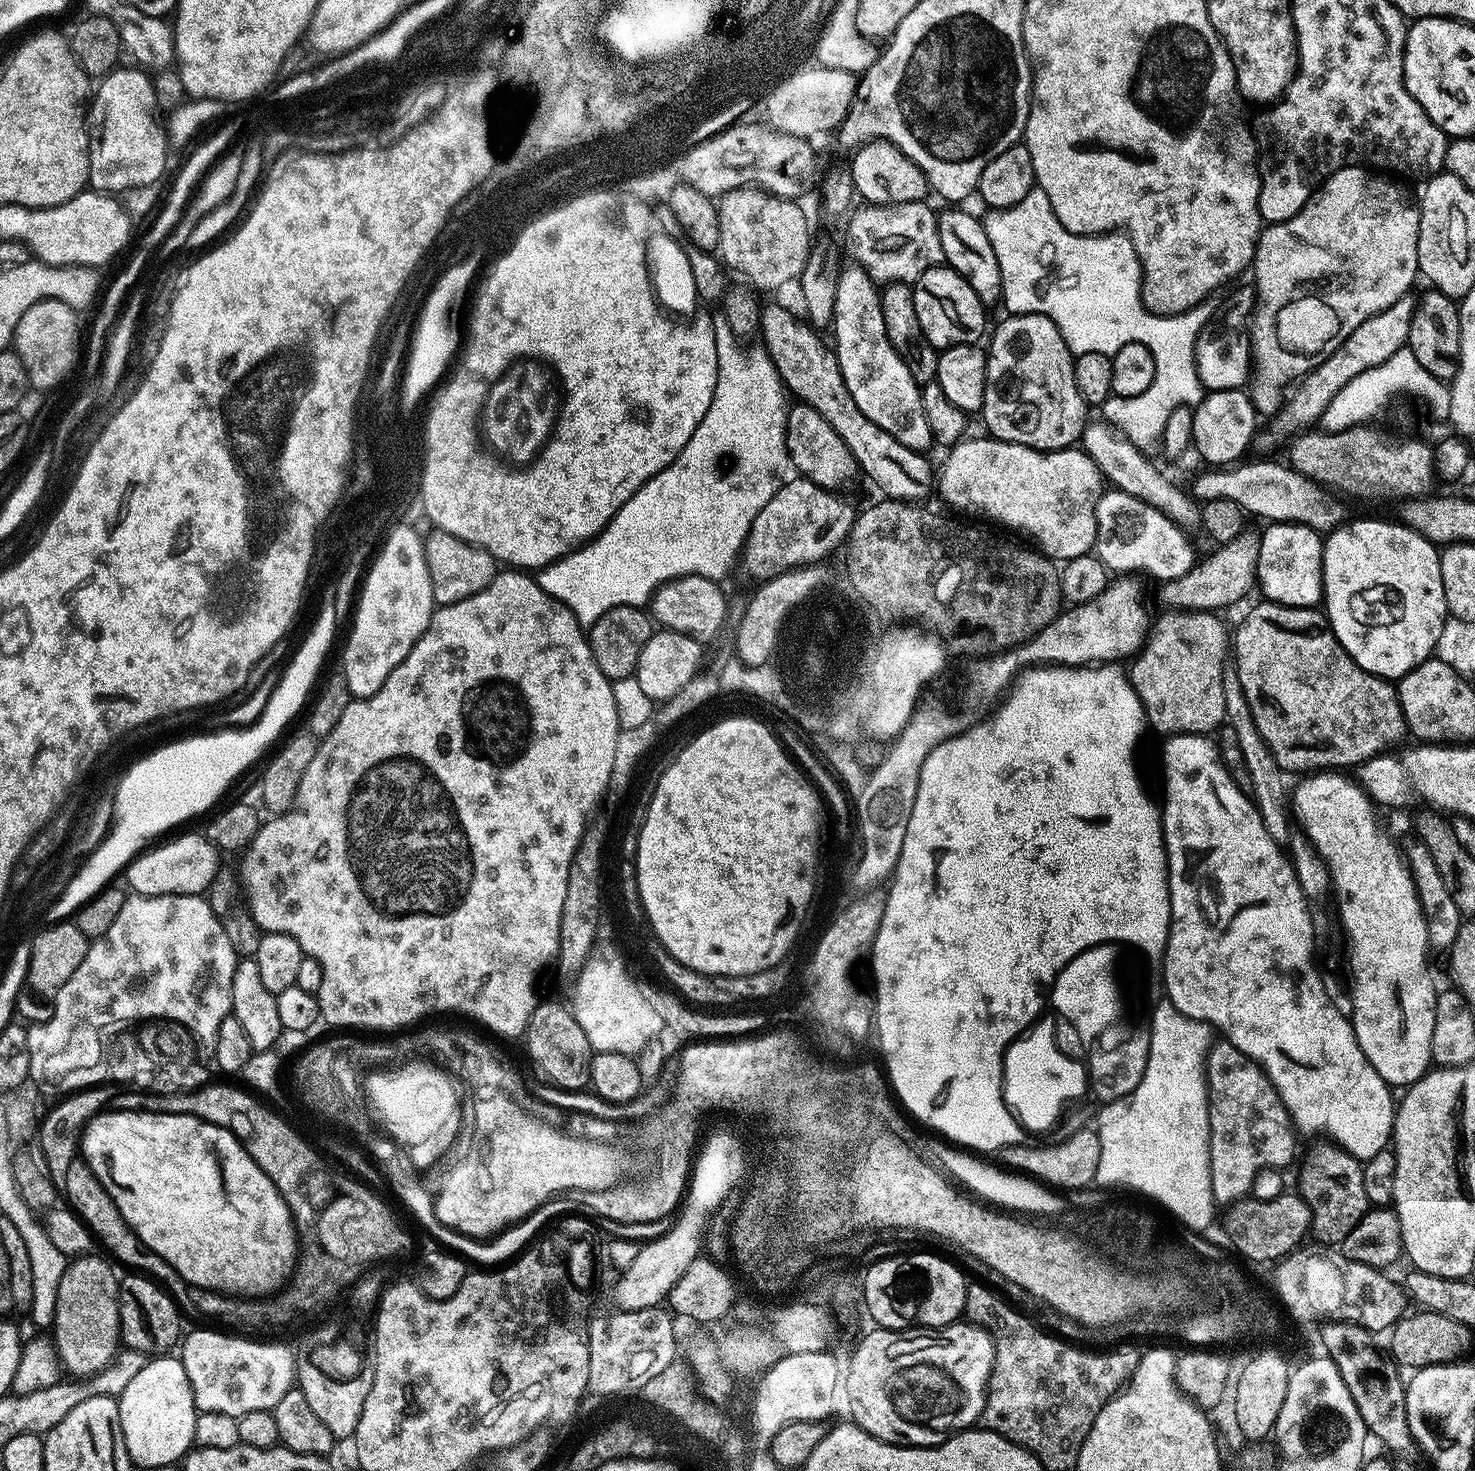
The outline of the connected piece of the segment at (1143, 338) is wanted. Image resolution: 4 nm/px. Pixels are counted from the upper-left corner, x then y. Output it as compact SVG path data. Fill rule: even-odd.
M1033 186L1030 194L1026 194L1026 198L1022 198L1022 202L1018 202L1009 208L1001 208L992 210L983 217L982 223L986 234L990 238L990 246L994 246L994 258L998 258L998 266L1002 274L1002 297L1003 307L1008 307L1009 313L1021 316L1027 312L1037 312L1046 318L1050 318L1054 322L1054 326L1058 326L1058 330L1062 334L1062 338L1066 342L1066 346L1073 354L1093 351L1094 344L1092 340L1116 340L1115 342L1135 342L1146 346L1150 350L1150 354L1154 354L1154 362L1156 363L1156 377L1154 382L1150 382L1150 390L1146 390L1137 396L1126 396L1123 398L1109 398L1104 401L1102 411L1104 411L1103 419L1111 424L1124 439L1129 440L1133 446L1141 450L1148 450L1152 443L1159 441L1164 435L1164 427L1170 418L1170 414L1174 414L1174 410L1179 404L1187 404L1195 406L1204 399L1206 392L1201 387L1199 374L1196 372L1195 366L1195 344L1196 336L1202 330L1205 323L1210 319L1210 313L1207 312L1207 307L1197 306L1191 308L1190 311L1184 312L1181 316L1155 316L1153 312L1148 311L1144 307L1144 300L1140 296L1140 259L1134 250L1134 246L1130 242L1130 238L1123 234L1081 234L1071 232L1062 226L1062 222L1058 222L1058 218L1054 214L1054 210L1050 206L1050 198L1046 198L1046 194L1041 188Z

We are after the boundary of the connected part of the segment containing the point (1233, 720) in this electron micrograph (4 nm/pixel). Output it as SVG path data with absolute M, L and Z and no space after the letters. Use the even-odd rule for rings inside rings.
M1225 667L1222 678L1222 691L1225 692L1225 721L1236 732L1239 748L1252 780L1252 798L1259 810L1263 826L1266 827L1266 832L1274 843L1281 846L1287 845L1292 833L1292 826L1288 824L1288 789L1286 790L1284 782L1286 774L1282 768L1278 767L1277 760L1273 758L1273 754L1266 746L1265 740L1258 734L1257 727L1254 726L1253 715L1250 714L1249 703L1246 702L1245 694L1242 693L1241 682L1238 680L1235 667Z

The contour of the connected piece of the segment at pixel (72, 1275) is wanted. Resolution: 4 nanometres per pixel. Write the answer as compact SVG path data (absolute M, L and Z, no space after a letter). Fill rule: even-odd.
M85 1254L75 1257L65 1267L62 1282L58 1282L58 1298L51 1331L56 1332L54 1343L63 1367L67 1371L69 1368L72 1371L69 1373L76 1378L93 1376L98 1370L102 1370L113 1360L122 1344L120 1338L120 1280L115 1270L111 1268L113 1265L103 1255L100 1255L101 1257L96 1255Z

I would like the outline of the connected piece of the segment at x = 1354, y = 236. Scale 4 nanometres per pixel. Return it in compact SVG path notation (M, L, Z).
M1364 166L1332 172L1294 218L1267 225L1261 231L1254 261L1255 311L1250 317L1250 395L1261 417L1275 416L1289 385L1326 362L1366 318L1405 299L1408 287L1418 280L1420 206L1410 193L1400 192L1395 182Z

